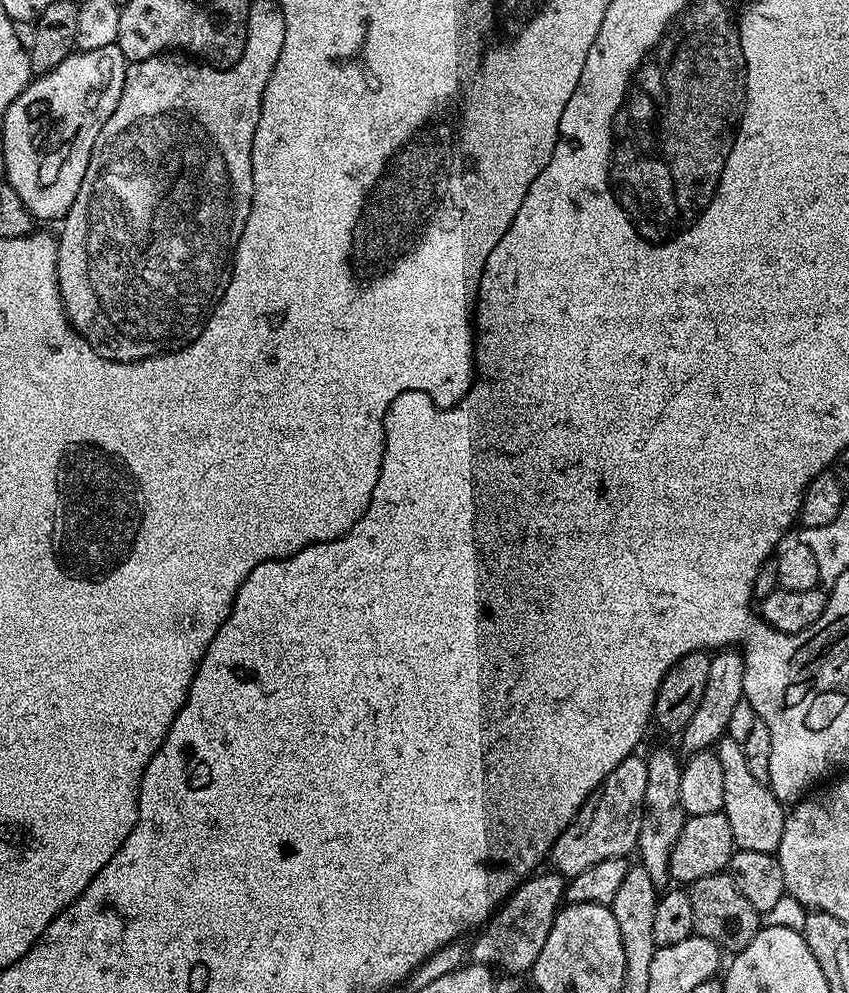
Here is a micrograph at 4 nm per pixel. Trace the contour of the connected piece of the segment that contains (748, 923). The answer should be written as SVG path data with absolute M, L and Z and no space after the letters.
M727 871L715 872L706 878L698 878L687 885L686 891L690 898L690 906L694 910L694 933L702 938L710 938L725 953L740 952L759 934L762 927L762 916L746 902L742 890L734 886Z

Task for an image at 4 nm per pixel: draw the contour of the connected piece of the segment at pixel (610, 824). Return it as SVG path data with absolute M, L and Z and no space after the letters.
M640 754L627 756L604 779L590 807L588 817L584 821L573 823L552 843L550 864L555 871L565 878L582 874L594 862L602 862L604 858L615 856L627 857L628 851L636 848L636 843L642 830L642 814L644 813L644 799L646 798L646 770L645 757Z

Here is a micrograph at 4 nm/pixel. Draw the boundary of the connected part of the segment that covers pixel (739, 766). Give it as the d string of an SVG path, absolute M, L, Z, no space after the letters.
M725 735L715 745L718 762L722 762L722 794L724 795L724 817L730 822L732 843L739 850L762 850L775 853L782 842L782 830L786 815L785 805L775 796L765 781L750 774L743 744Z

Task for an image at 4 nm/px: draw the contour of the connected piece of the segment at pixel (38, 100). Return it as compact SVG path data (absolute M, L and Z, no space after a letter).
M116 44L76 50L49 72L37 75L25 86L22 94L18 94L14 102L10 102L10 110L6 110L6 118L2 121L6 183L16 191L18 198L22 198L25 208L37 221L59 221L67 216L74 198L78 198L78 190L82 186L82 178L86 178L86 166L90 162L94 142L106 118L114 114L118 98L122 98L125 67L124 55Z

